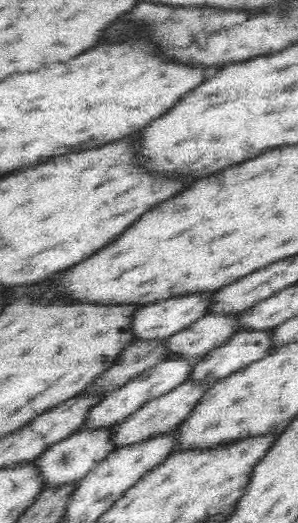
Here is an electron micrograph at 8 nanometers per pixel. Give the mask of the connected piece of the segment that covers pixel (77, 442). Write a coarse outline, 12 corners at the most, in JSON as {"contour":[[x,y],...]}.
{"contour":[[111,428],[74,432],[34,465],[44,489],[82,480],[112,451]]}

